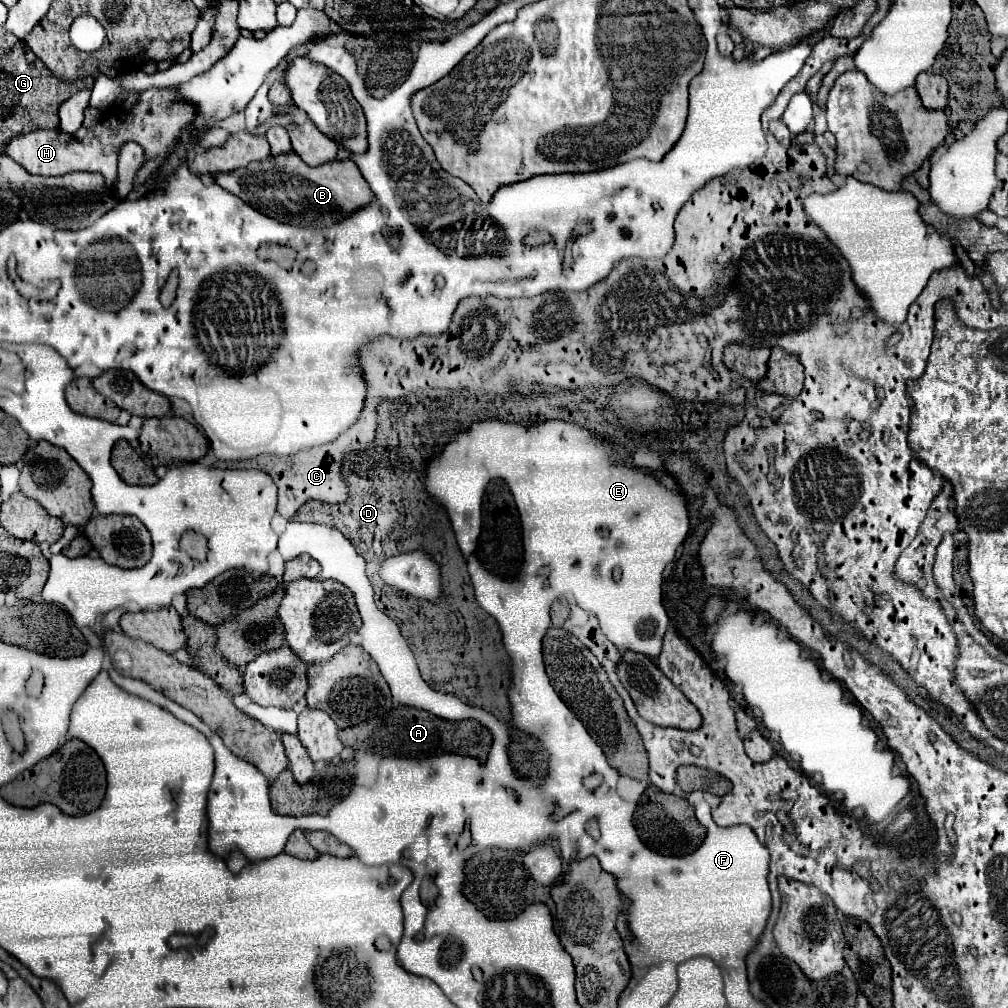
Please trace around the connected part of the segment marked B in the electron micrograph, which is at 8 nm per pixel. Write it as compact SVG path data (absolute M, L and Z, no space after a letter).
M295 152L269 156L235 172L217 174L215 182L249 202L255 210L291 226L323 228L343 222L375 200L373 190L363 178L359 166L351 160L333 160L321 166L307 166Z

